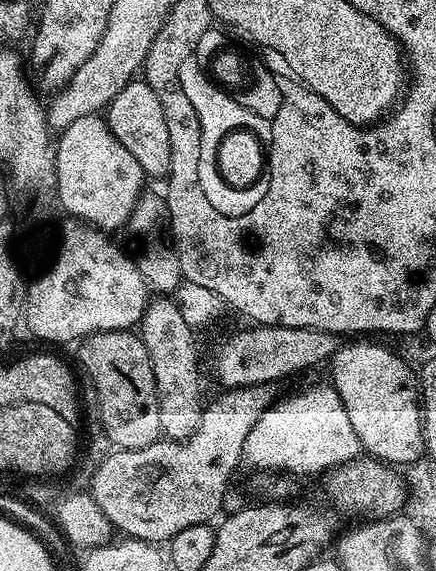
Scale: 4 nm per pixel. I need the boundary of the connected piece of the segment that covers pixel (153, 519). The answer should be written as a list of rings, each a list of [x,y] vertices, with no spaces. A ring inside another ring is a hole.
[[[272,385],[224,389],[221,397],[205,404],[198,427],[185,441],[161,439],[150,447],[112,451],[97,467],[90,492],[113,530],[121,529],[128,539],[167,543],[186,527],[207,525],[211,517],[219,518],[228,480],[244,461],[246,435],[273,404],[272,391]]]

